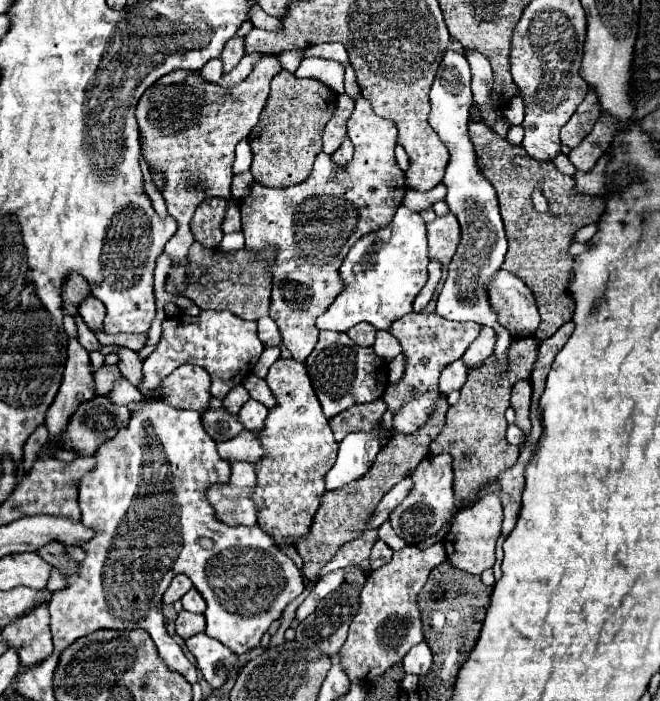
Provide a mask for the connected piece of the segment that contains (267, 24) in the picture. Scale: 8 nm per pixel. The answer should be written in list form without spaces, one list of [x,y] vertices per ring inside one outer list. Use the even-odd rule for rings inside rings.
[[[257,5],[257,9],[253,9],[253,25],[259,29],[267,29],[267,31],[279,31],[281,29],[281,21],[267,15],[259,5]]]

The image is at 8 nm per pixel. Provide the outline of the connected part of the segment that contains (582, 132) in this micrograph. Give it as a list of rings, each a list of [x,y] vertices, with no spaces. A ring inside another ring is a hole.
[[[589,91],[589,95],[583,99],[583,103],[573,113],[573,117],[561,129],[563,145],[567,145],[569,149],[577,147],[587,137],[587,133],[593,129],[599,115],[601,115],[601,109],[599,109],[597,95],[595,91]]]

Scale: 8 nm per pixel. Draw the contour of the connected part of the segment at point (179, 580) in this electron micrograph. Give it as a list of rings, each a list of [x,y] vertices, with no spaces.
[[[177,575],[173,581],[171,581],[171,585],[169,585],[169,589],[165,591],[165,597],[163,597],[163,603],[175,603],[175,601],[179,601],[189,589],[193,589],[193,583],[189,581],[189,577],[185,577],[185,575]]]

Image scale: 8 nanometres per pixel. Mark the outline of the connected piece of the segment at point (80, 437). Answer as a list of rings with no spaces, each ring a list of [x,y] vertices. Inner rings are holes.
[[[95,397],[87,405],[79,405],[69,429],[63,433],[63,445],[81,457],[95,455],[105,441],[113,439],[129,423],[129,417],[127,407],[111,403],[109,397]]]

